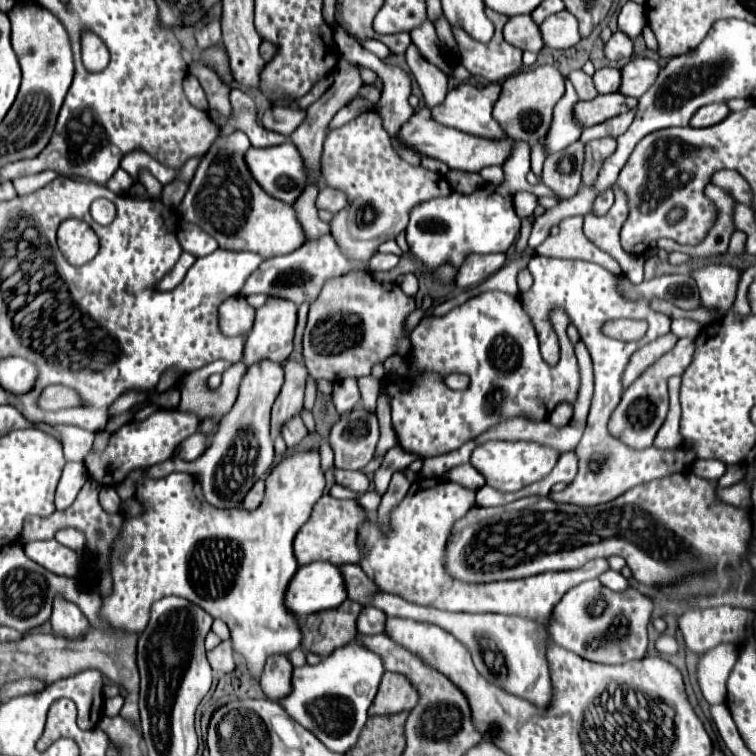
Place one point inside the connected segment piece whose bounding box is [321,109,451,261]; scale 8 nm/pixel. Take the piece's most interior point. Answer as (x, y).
(358, 159)

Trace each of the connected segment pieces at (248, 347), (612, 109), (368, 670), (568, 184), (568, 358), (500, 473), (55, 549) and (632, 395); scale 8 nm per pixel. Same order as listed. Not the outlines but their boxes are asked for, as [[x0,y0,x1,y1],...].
[[245,297,297,365],[573,93,637,127],[279,643,385,753],[541,141,585,199],[383,291,579,459],[469,441,551,491],[23,541,77,577],[609,339,693,449]]

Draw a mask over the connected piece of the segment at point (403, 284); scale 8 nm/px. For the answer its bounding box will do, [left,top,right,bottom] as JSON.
[397,273,417,295]

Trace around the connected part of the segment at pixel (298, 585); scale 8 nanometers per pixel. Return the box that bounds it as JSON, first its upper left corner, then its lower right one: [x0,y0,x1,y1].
[285,561,347,617]

